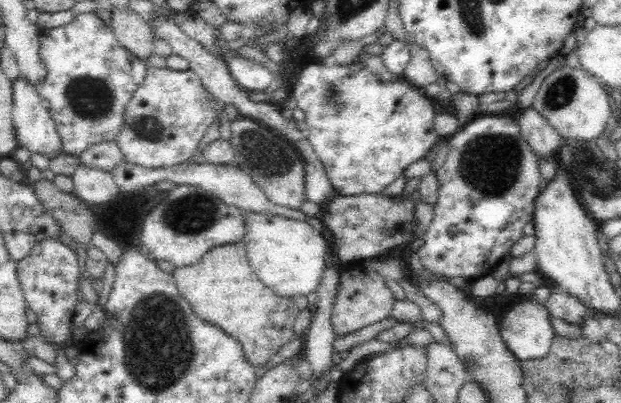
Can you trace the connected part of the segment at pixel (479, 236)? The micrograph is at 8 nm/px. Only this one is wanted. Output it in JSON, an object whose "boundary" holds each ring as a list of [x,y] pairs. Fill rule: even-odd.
{"boundary":[[[504,113],[497,114],[479,114],[468,121],[465,126],[462,126],[457,132],[453,132],[447,137],[448,153],[445,162],[439,170],[436,170],[439,181],[439,200],[434,208],[434,218],[429,224],[427,231],[421,238],[425,241],[418,252],[418,256],[423,263],[425,269],[437,278],[454,278],[461,277],[466,280],[477,280],[480,277],[491,275],[495,268],[500,264],[502,258],[509,254],[513,244],[516,244],[524,236],[525,224],[532,222],[533,210],[539,192],[541,192],[541,173],[539,173],[537,156],[530,147],[530,144],[522,136],[519,125]],[[451,226],[457,227],[457,233],[452,234],[449,230]]]}

